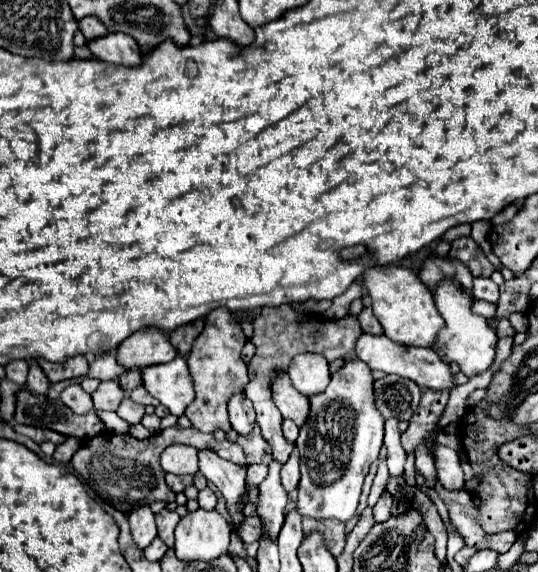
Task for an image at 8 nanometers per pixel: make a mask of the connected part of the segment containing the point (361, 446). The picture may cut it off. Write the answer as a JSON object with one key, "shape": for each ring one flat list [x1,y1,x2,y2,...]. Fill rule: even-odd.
{"shape":[[350,360,342,366,342,370,338,370,332,376,324,392,310,398,312,412,308,416,308,424,300,428,300,436,296,440,296,446,300,450,300,474,302,474,296,508,302,516,310,516,316,520,332,518,344,524,356,516,364,478,368,474,370,464,378,458,384,434,384,418,380,418,380,412,376,412,376,406,372,404,372,384,374,384,372,370,362,360],[330,462,336,462,336,466,340,468,330,468]]}

